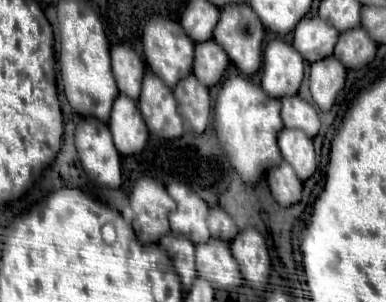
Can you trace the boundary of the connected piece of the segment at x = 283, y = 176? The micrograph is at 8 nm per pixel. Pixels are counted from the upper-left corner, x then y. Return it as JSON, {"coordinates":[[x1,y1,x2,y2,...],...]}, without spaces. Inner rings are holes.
{"coordinates":[[282,162,278,168,272,168,266,178,268,178,272,198,280,206,288,208,288,206,294,206,296,202,300,202,300,198,302,198,302,182,298,180,298,176,294,174,290,164]]}

